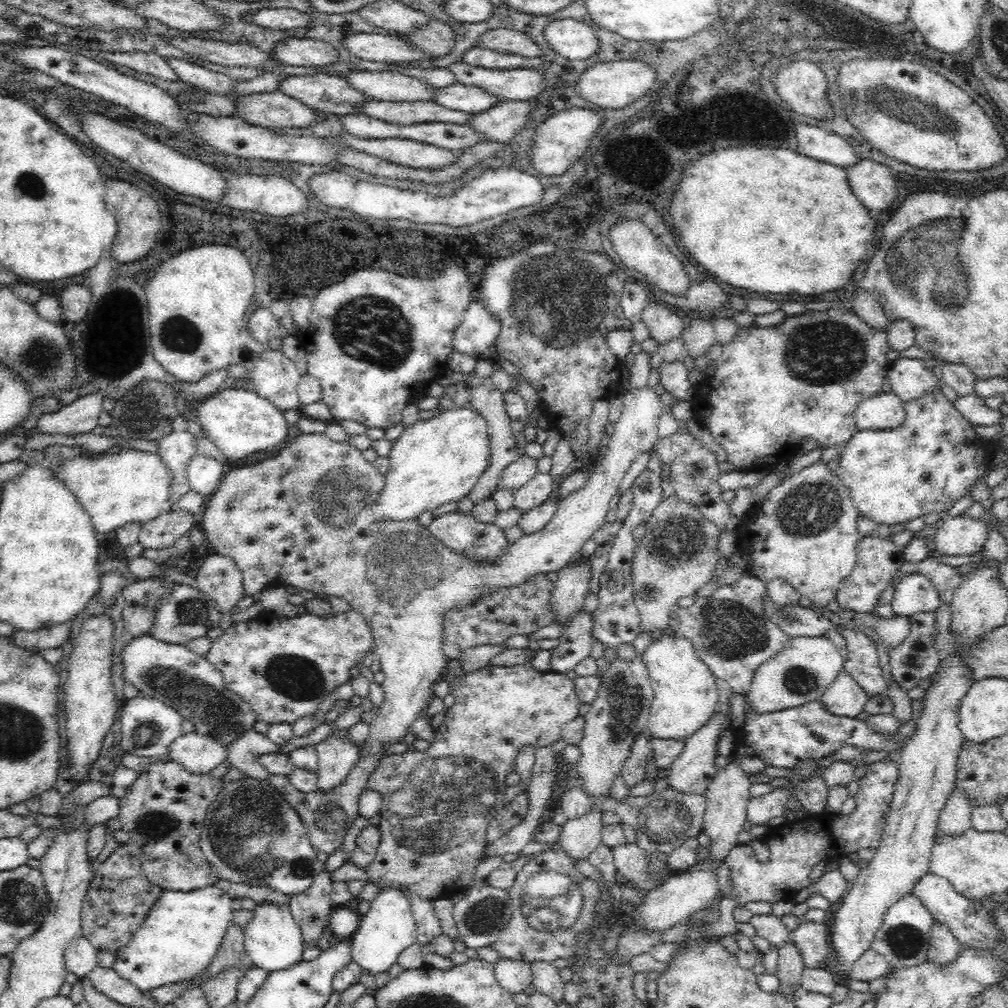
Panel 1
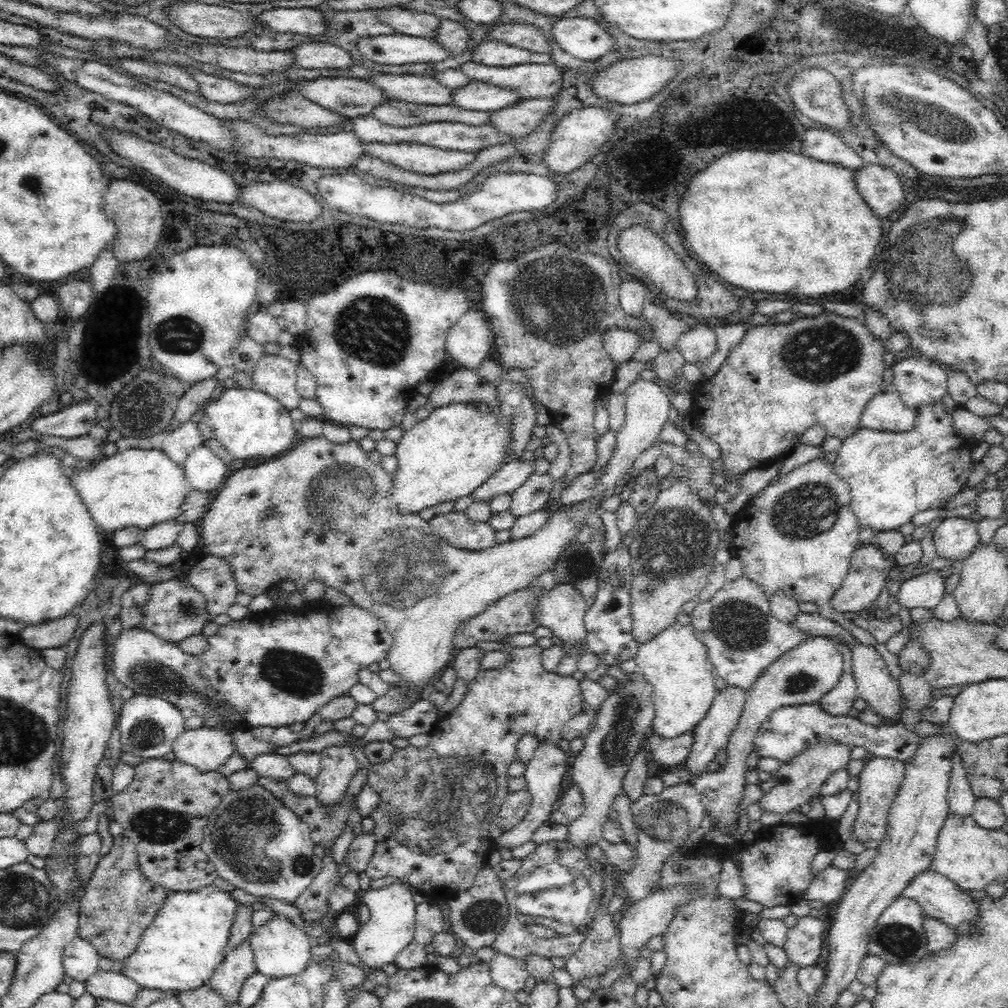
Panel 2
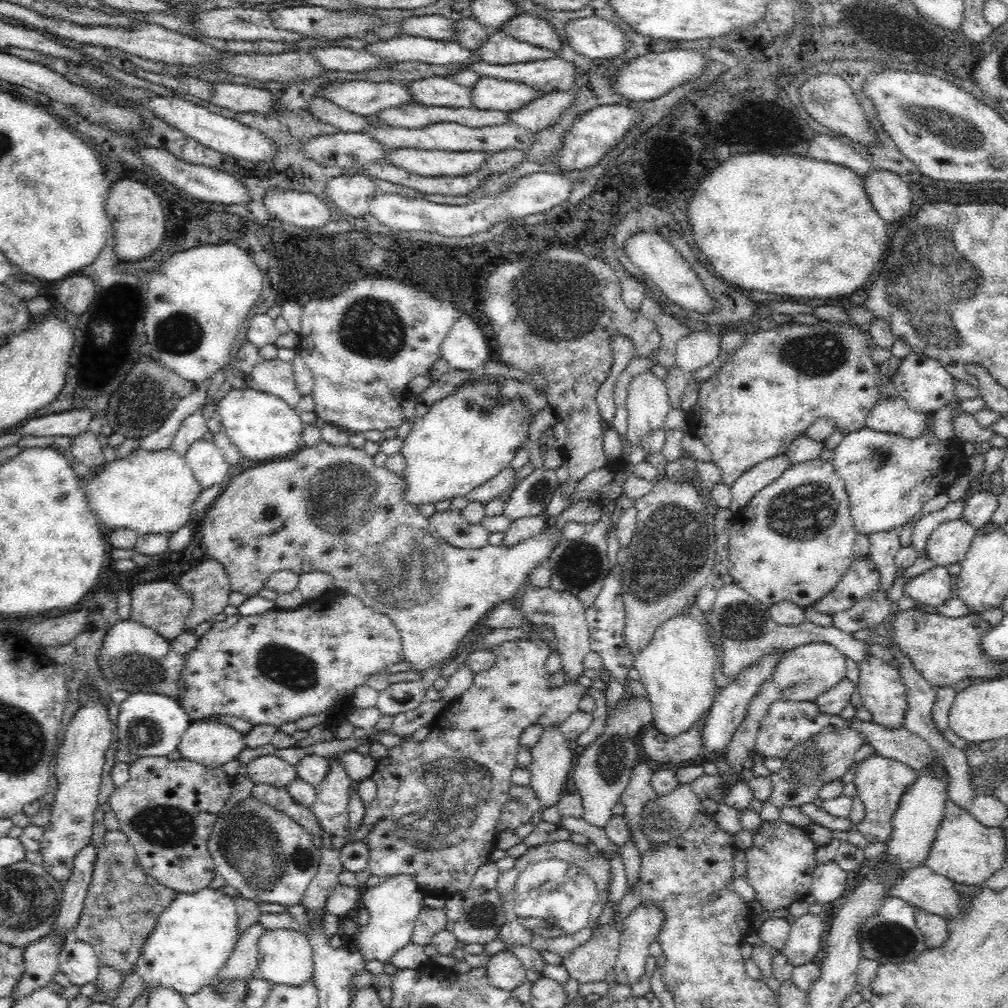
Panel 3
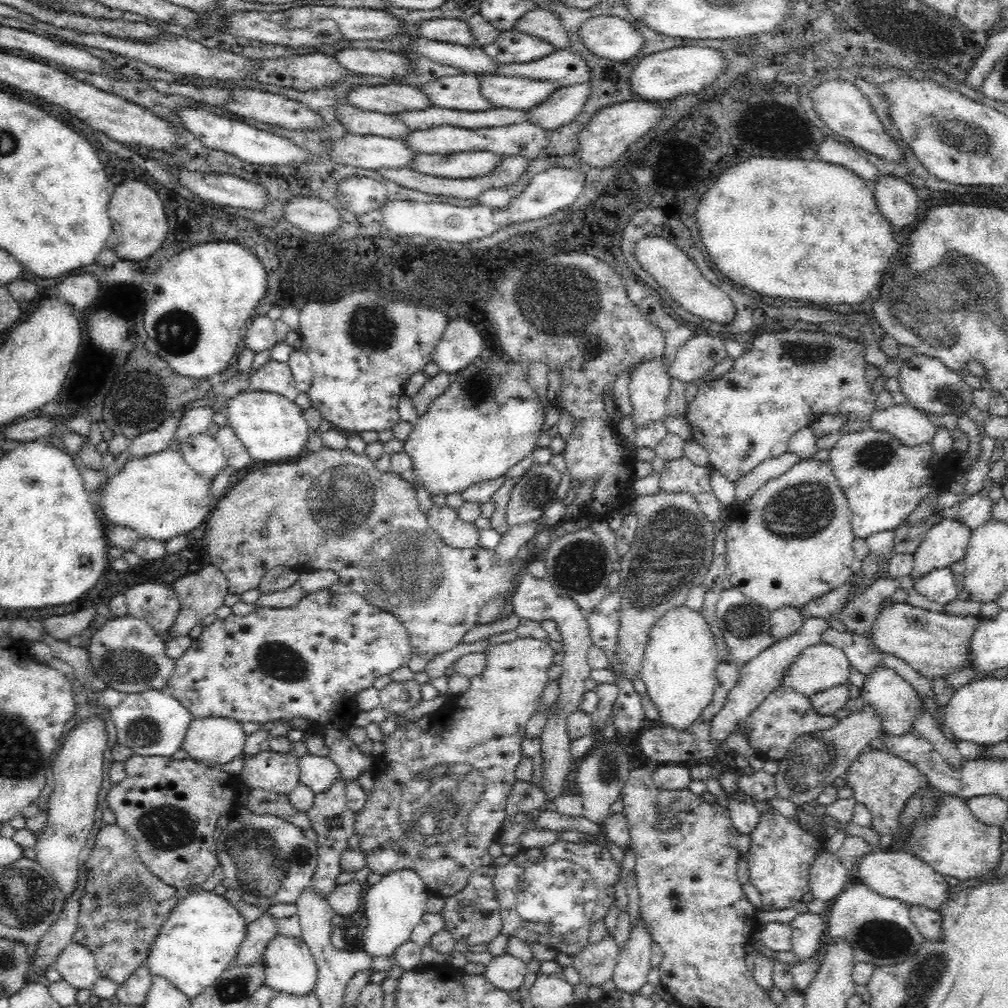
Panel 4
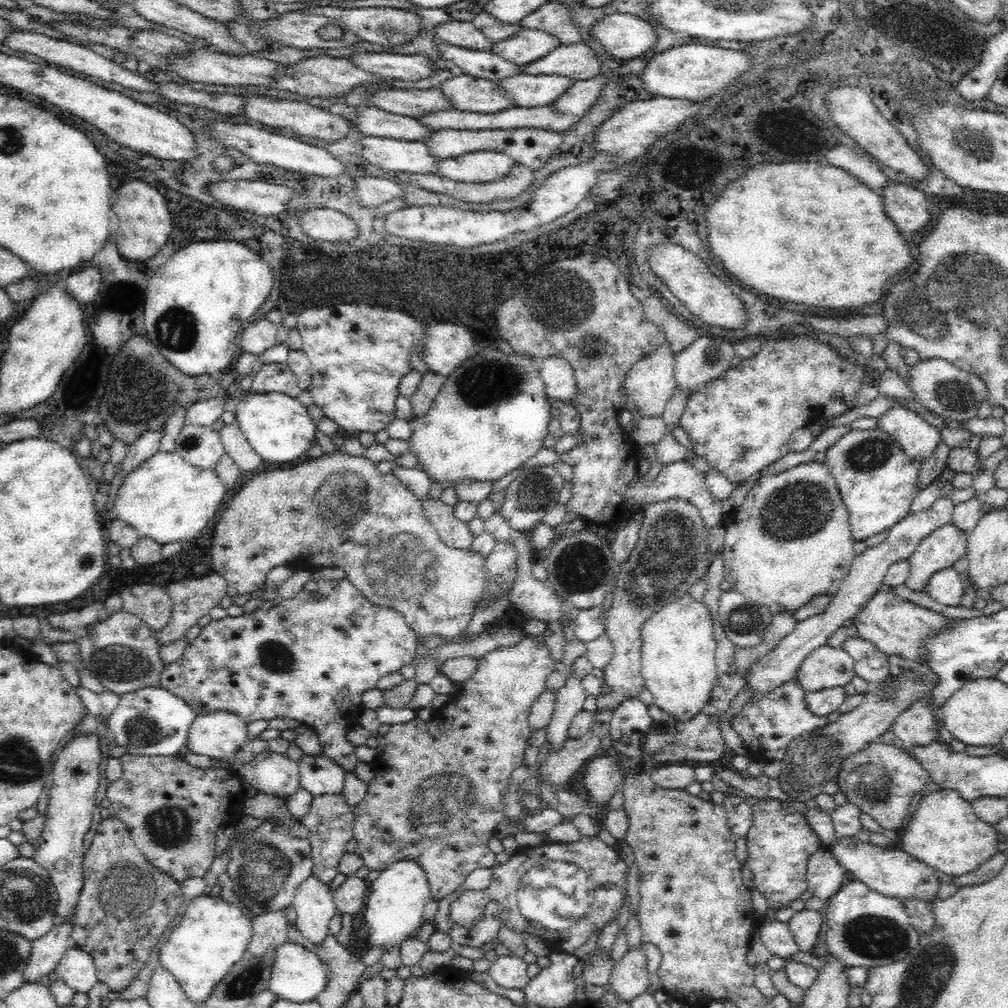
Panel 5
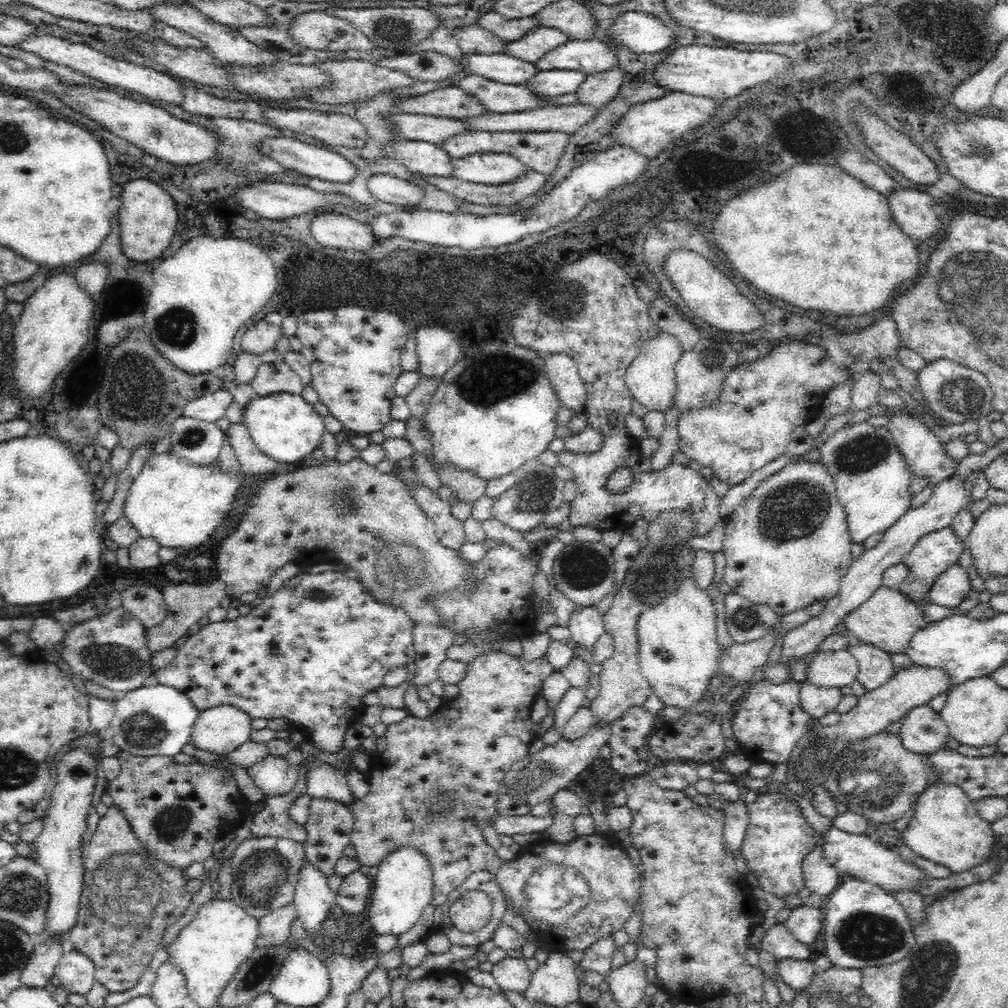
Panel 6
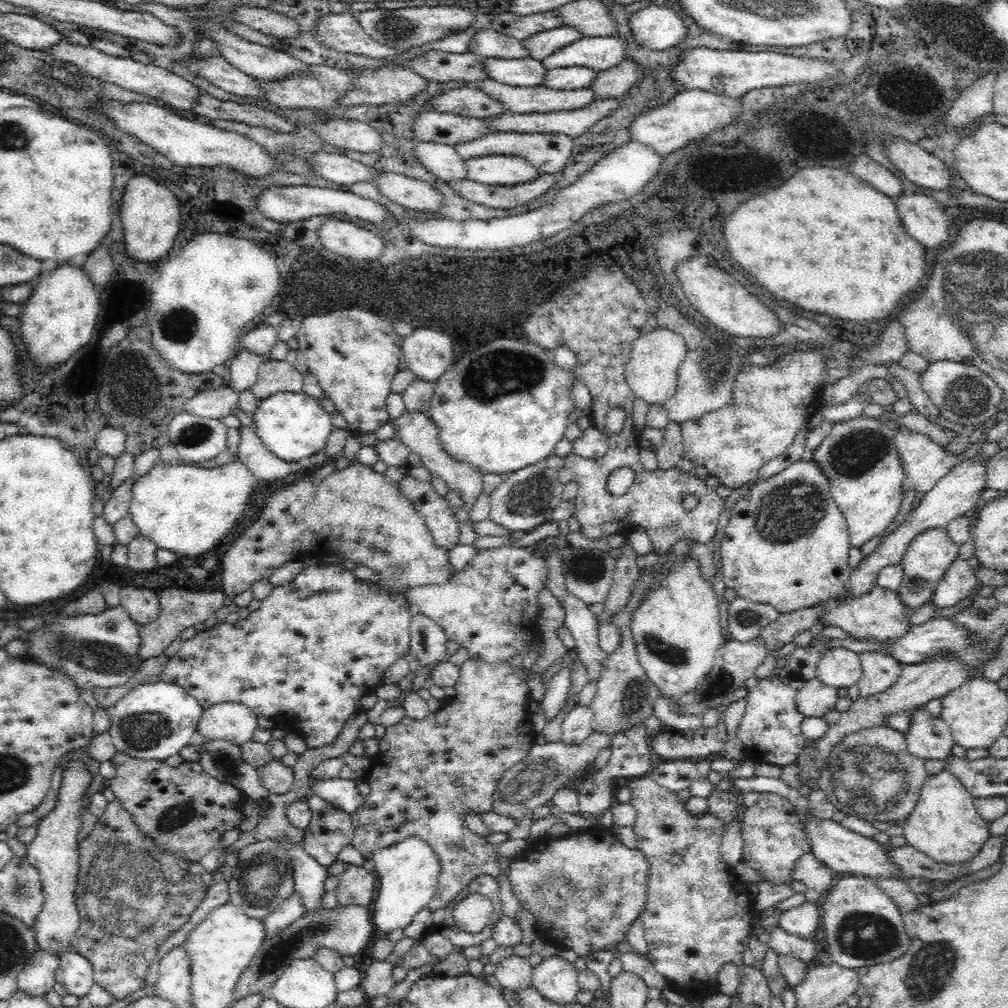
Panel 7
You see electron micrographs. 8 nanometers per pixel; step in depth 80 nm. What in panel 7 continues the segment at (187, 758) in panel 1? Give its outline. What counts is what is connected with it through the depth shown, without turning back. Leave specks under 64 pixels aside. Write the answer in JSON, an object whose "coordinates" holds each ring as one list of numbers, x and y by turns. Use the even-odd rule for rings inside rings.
{"coordinates":[[222,703,204,710,198,720,196,731,208,741,228,741,241,746,252,741,256,730,256,713,240,703]]}

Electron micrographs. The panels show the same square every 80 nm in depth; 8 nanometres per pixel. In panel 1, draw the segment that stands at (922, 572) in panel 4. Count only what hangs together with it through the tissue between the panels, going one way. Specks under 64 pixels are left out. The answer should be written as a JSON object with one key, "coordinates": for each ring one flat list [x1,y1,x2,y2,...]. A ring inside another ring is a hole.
{"coordinates":[[965,514,944,516,935,533,936,549,947,556,970,556,983,550,990,531,984,520]]}

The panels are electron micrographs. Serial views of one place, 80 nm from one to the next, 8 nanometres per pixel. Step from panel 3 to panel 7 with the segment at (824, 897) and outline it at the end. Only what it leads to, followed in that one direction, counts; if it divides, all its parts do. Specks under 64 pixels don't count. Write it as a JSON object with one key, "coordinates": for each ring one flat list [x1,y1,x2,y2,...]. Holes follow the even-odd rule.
{"coordinates":[[811,852,803,854,794,867,792,876,802,881,807,888,814,888,823,893,833,883,836,873,824,863,821,863]]}

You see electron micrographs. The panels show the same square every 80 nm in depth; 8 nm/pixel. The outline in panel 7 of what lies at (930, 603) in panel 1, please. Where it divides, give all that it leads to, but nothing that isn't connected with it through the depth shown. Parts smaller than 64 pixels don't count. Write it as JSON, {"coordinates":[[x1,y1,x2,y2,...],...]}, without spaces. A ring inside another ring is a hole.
{"coordinates":[[956,560,944,574,932,594,931,603,939,609,957,606,962,600,972,596,977,577,970,570,967,561]]}

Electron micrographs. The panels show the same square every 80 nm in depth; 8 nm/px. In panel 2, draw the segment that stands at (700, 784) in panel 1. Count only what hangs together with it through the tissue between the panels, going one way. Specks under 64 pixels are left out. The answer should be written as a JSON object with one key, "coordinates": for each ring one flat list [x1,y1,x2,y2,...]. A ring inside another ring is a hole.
{"coordinates":[[728,686,719,691,716,698,713,700,708,714,692,731,692,744,690,744,690,750,686,752,686,758,674,767,674,770,683,773,678,784,692,786,696,780,710,773,708,767,710,763,714,761,714,758,716,758,716,752,727,746,730,735,737,727,737,722,743,710,744,696,746,696,746,694,747,692,744,691,744,689,736,686]]}

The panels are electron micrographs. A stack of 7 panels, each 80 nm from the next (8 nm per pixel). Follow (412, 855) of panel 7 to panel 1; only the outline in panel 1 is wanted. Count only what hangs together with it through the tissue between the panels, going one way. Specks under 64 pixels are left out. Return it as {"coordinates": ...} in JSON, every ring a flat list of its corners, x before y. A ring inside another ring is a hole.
{"coordinates":[[398,889,382,891,371,902,370,909,359,918,356,932,349,938,351,943,351,961,356,962,360,968,374,976,380,972,388,972,402,951,418,943,416,925,412,918,410,902,406,895]]}

